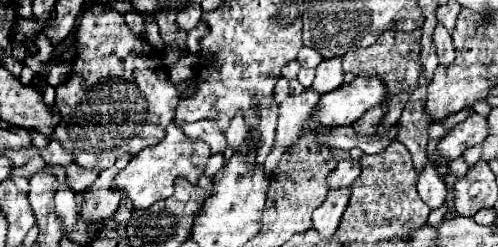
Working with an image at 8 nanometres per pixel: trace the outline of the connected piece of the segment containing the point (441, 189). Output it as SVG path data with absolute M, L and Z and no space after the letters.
M426 163L424 171L418 175L418 193L430 209L440 209L446 201L446 185L436 171L434 163Z

